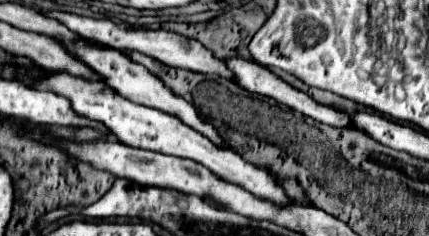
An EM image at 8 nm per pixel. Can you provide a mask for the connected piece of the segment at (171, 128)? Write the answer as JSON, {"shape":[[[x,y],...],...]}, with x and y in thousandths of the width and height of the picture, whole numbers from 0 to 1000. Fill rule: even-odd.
{"shape":[[[121,309],[117,326],[93,335],[84,352],[56,343],[56,360],[75,369],[75,377],[126,386],[135,403],[159,411],[163,436],[168,436],[168,462],[182,487],[210,496],[214,513],[238,513],[275,581],[275,597],[289,606],[289,614],[303,614],[303,623],[317,623],[317,631],[345,631],[345,640],[364,640],[364,648],[382,648],[382,657],[410,657],[410,665],[429,665],[429,674],[452,674],[452,682],[471,691],[476,708],[485,708],[499,742],[517,750],[522,767],[564,784],[569,801],[578,801],[597,835],[643,852],[648,869],[676,869],[681,860],[662,826],[662,809],[643,784],[643,767],[615,716],[569,682],[541,631],[508,631],[490,589],[480,589],[462,555],[443,547],[438,530],[429,530],[406,487],[392,487],[392,479],[382,479],[373,462],[317,445],[317,436],[280,411],[275,394],[256,386],[238,343],[191,343],[191,326],[163,326],[159,309]]]}

